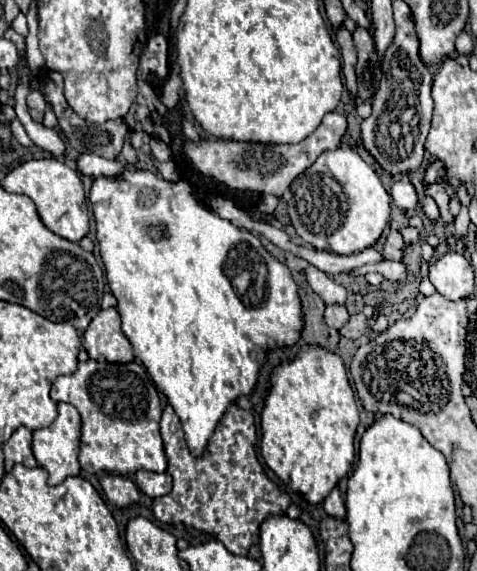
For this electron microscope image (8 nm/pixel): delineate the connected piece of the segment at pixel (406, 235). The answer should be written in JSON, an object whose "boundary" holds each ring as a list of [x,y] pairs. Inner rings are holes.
{"boundary":[[[407,225],[407,227],[403,227],[399,233],[401,233],[403,241],[405,241],[405,247],[411,247],[413,243],[419,243],[419,241],[421,241],[421,229],[417,229],[417,227]]]}

